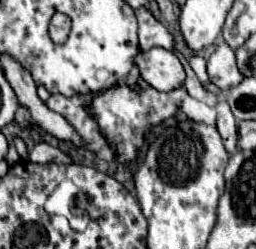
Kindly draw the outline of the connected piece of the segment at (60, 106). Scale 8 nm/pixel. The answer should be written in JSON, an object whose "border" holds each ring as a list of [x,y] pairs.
{"border":[[[103,90],[97,92],[87,92],[87,94],[75,94],[75,96],[63,96],[63,94],[51,94],[49,100],[45,100],[45,106],[53,112],[59,112],[81,136],[85,142],[85,148],[91,152],[99,152],[103,146],[107,146],[107,138],[101,134],[101,128],[91,114],[91,100],[101,94]]]}

